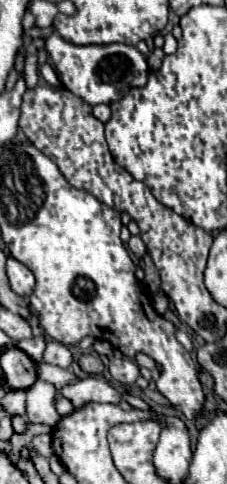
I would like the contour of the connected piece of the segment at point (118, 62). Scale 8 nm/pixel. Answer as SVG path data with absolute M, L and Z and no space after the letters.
M52 33L46 39L46 49L54 61L54 67L60 75L64 87L90 105L98 103L112 103L120 99L130 87L146 85L148 77L148 63L146 57L132 45L112 43L112 45L72 45L64 41L58 33Z

